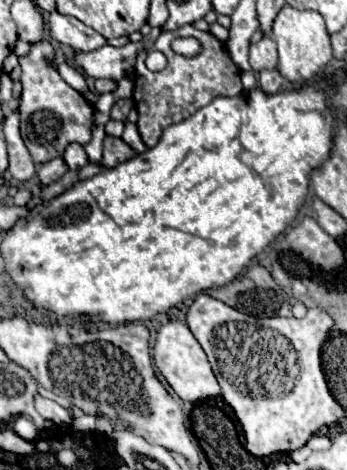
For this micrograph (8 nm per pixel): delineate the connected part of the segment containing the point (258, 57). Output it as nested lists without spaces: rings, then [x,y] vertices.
[[[262,37],[256,45],[250,45],[250,49],[248,49],[248,61],[250,61],[254,71],[274,69],[276,63],[278,63],[276,43],[270,37]]]

